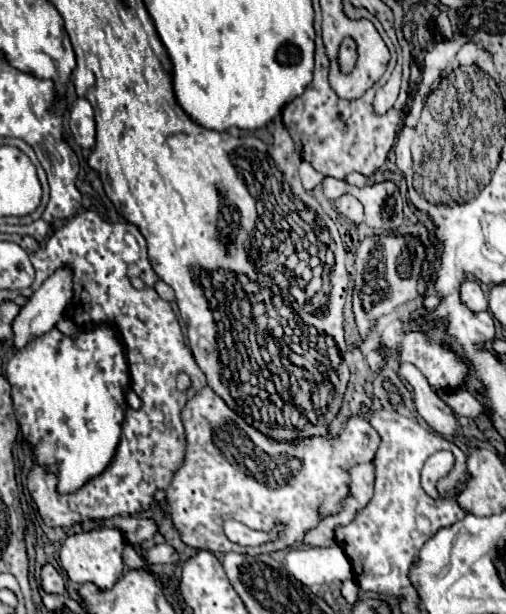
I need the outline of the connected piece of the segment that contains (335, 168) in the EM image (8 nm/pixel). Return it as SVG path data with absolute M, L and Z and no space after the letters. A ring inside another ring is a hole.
M320 34L316 36L316 68L314 68L314 80L306 88L302 96L292 100L282 110L282 120L288 130L300 132L300 156L304 162L310 162L314 170L326 172L326 176L344 180L345 176L352 172L359 172L366 177L379 170L388 158L388 152L394 146L396 130L400 122L400 114L408 98L408 86L404 76L404 86L400 90L400 96L396 100L396 106L390 108L386 114L378 116L372 112L372 98L378 86L370 88L362 98L346 100L338 98L332 92L332 86L328 84L328 56L324 52L324 42L320 40Z

